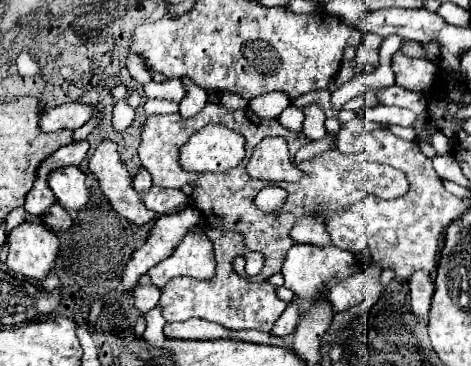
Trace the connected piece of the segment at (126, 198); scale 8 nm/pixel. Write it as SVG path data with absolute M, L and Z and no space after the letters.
M102 140L90 158L90 172L98 178L112 208L132 224L148 224L158 214L144 208L142 196L132 188L132 178L116 152L116 142Z

